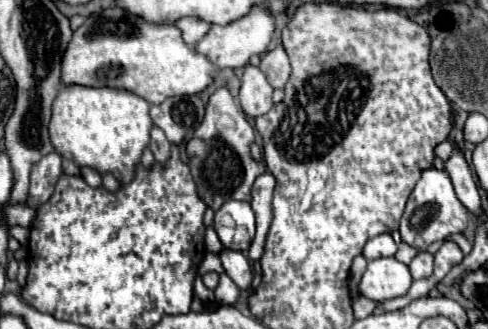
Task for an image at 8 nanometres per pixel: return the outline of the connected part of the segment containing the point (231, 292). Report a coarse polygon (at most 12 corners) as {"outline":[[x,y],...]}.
{"outline":[[221,273],[215,299],[219,305],[233,305],[239,297],[235,285]]}

